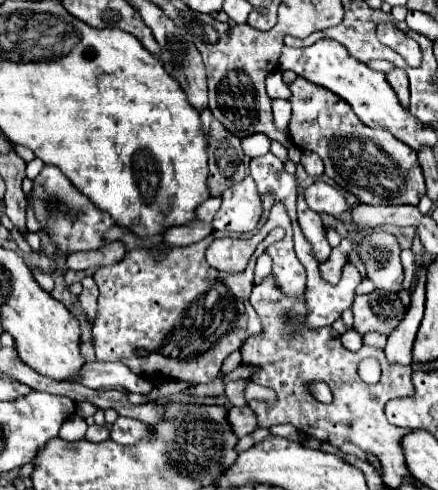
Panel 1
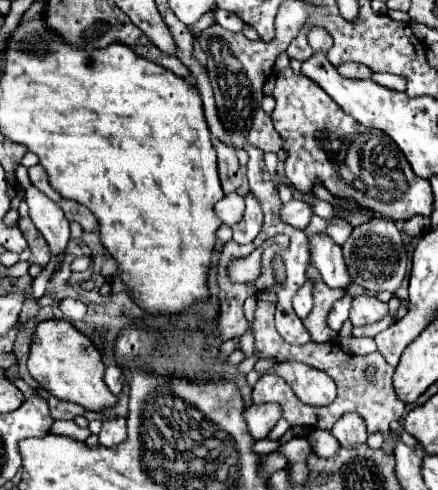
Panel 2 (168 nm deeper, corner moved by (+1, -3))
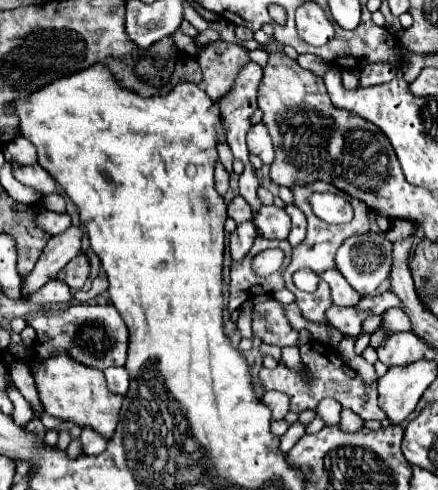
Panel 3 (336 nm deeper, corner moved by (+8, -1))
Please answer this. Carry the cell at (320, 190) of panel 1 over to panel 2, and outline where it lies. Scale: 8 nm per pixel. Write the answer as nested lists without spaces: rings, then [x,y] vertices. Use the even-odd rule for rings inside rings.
[[[291,200],[291,202],[287,202],[287,204],[281,206],[281,220],[285,224],[293,226],[293,228],[299,228],[299,230],[307,228],[311,216],[313,216],[313,210],[303,200]]]

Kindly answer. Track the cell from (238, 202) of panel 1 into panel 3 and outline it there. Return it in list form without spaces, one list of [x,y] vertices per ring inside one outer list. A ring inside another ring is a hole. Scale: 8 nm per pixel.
[[[252,220],[248,222],[240,222],[236,226],[236,230],[230,234],[230,254],[234,260],[244,258],[244,254],[248,254],[248,250],[252,248],[252,242],[256,238],[256,228],[252,224]]]

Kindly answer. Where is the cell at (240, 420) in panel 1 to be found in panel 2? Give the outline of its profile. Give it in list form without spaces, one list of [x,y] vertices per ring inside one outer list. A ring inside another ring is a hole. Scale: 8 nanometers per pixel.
[[[267,402],[267,404],[257,404],[257,406],[249,406],[245,412],[245,420],[249,426],[249,432],[255,440],[259,438],[267,438],[267,434],[273,430],[273,426],[277,424],[277,420],[283,416],[283,408],[275,402]]]

